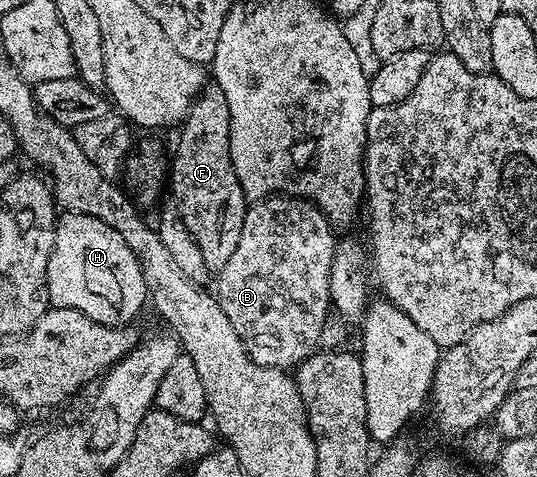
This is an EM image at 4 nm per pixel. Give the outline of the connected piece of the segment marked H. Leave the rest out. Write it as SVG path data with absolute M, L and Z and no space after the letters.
M67 212L58 217L55 246L47 271L47 289L54 307L75 308L81 314L100 322L131 322L127 320L133 319L142 310L143 304L145 308L144 293L147 291L141 266L125 238L121 238L121 234L113 230L113 226L105 226L105 222L97 218L76 212Z

